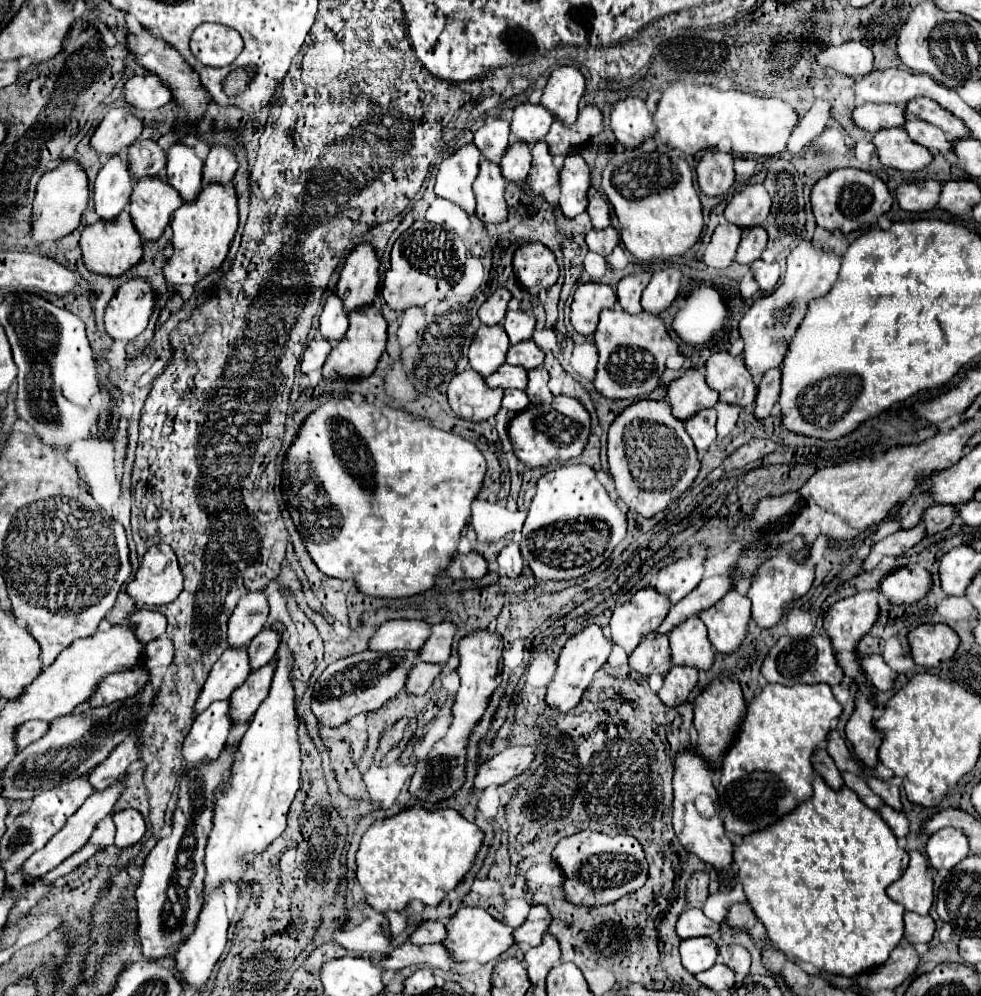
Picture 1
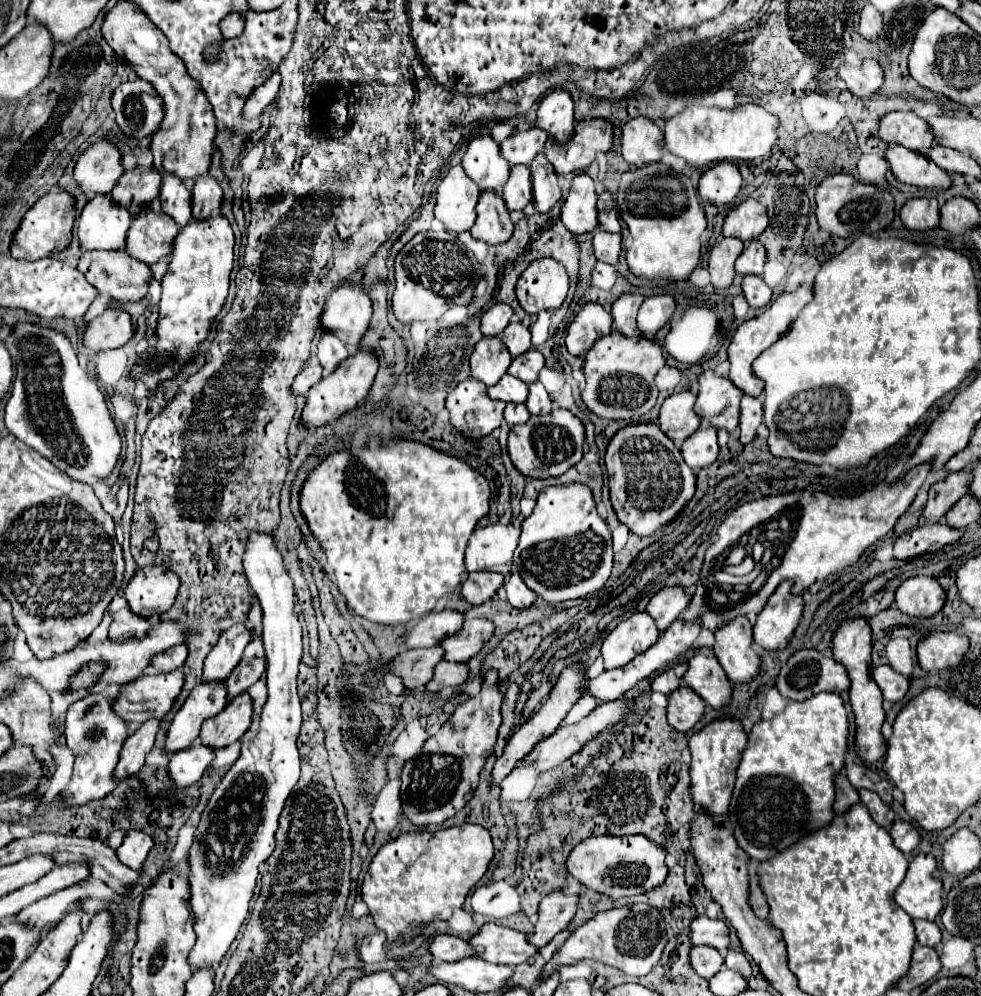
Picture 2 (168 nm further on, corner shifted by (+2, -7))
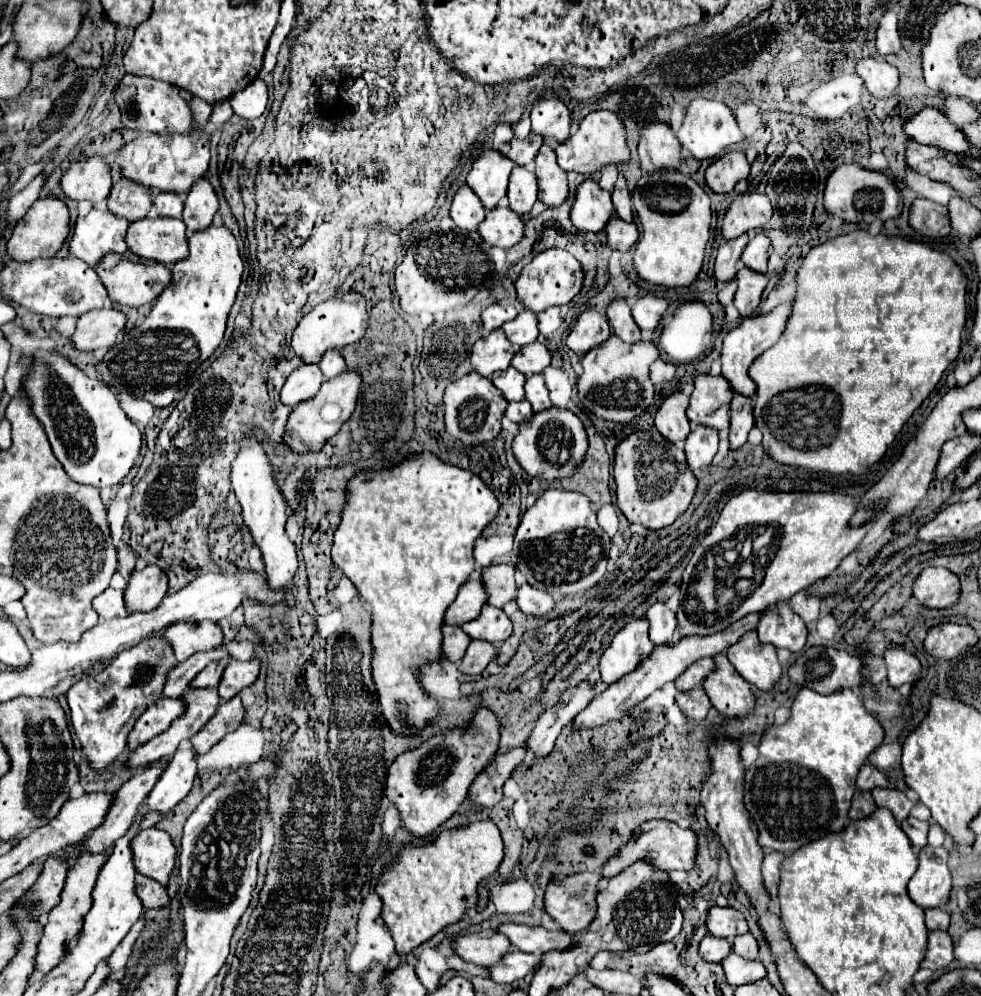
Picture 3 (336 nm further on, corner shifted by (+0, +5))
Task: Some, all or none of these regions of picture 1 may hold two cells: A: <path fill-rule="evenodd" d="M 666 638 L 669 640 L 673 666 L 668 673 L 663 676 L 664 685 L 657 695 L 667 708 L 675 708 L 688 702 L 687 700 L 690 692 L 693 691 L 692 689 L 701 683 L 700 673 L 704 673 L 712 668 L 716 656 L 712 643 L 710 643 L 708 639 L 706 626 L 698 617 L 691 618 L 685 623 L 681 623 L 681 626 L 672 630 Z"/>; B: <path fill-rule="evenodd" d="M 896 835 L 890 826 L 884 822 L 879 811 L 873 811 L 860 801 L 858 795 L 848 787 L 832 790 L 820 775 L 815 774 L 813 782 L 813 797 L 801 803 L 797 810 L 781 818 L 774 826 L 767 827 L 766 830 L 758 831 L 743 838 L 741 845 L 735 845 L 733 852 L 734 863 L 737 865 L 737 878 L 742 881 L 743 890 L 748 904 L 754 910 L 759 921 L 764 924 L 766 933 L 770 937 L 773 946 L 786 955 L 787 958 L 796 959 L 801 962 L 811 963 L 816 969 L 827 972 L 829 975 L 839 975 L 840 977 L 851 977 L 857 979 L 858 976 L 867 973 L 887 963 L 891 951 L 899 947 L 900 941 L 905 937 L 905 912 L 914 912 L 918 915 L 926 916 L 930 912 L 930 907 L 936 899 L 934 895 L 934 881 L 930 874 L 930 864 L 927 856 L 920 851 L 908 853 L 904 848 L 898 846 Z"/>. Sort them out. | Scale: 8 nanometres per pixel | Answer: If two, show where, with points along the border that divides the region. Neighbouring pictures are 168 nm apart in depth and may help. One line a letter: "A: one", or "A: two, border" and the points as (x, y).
A: two, border (673, 666), (688, 665), (699, 673)
B: two, border (909, 853), (905, 870), (886, 888), (886, 893), (905, 911)

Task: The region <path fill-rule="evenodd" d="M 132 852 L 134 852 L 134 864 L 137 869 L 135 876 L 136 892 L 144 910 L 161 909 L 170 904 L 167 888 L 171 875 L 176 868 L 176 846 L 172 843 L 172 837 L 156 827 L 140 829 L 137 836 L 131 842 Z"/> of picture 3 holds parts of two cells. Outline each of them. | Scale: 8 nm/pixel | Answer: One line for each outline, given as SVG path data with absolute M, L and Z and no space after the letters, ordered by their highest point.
M156 827L140 829L131 842L137 873L166 887L176 868L176 846L172 837Z
M136 873L136 892L144 910L161 909L170 904L167 888L156 882L152 878L147 878L143 874Z

